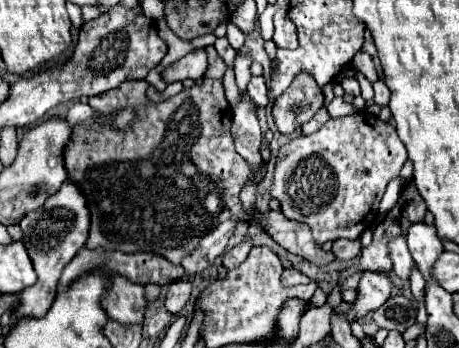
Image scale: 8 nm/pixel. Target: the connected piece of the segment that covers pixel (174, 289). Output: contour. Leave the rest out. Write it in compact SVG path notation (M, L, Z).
M181 280L181 282L169 284L167 296L165 296L165 308L167 308L167 312L171 312L173 316L177 316L185 308L189 296L191 296L191 282Z

